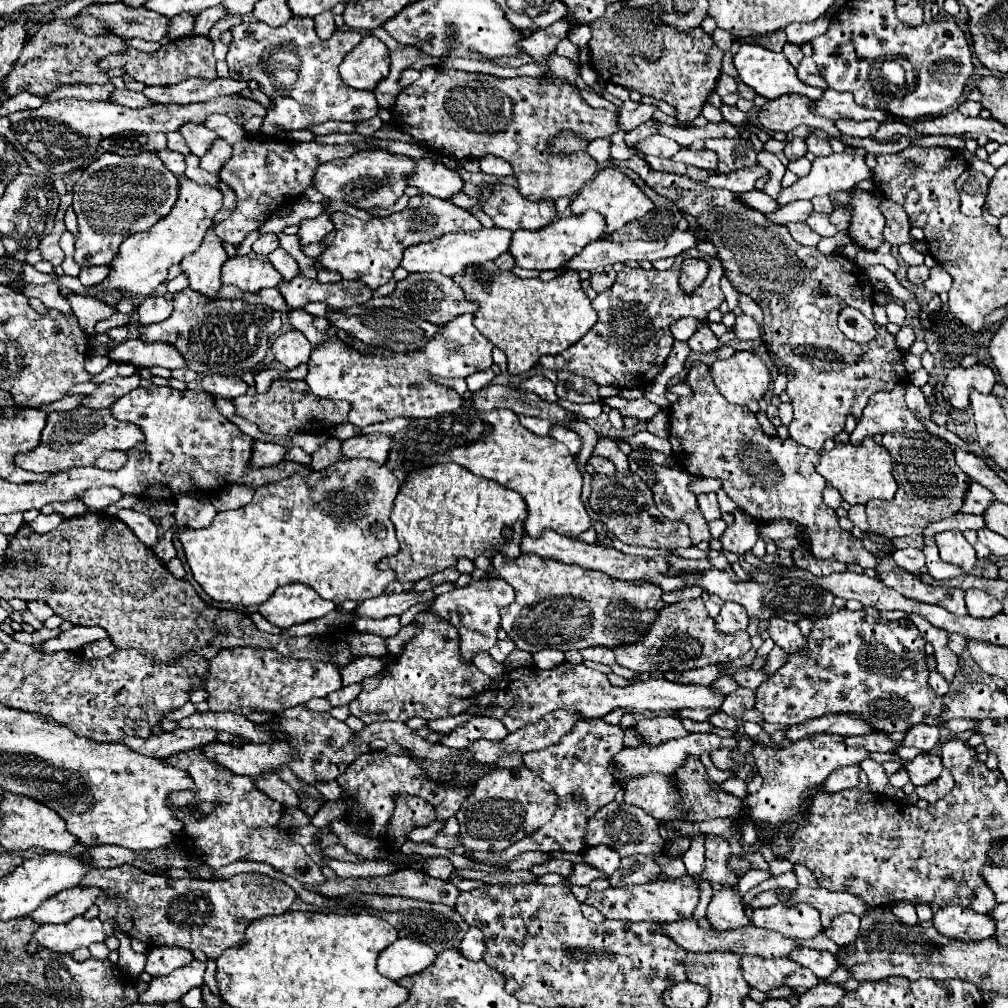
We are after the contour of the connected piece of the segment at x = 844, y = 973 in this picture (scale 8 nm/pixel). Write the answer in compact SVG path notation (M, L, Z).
M839 966L838 969L828 978L819 978L820 983L841 984L850 979L850 973L844 967Z

